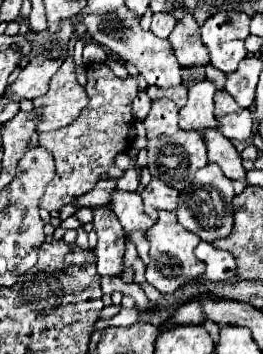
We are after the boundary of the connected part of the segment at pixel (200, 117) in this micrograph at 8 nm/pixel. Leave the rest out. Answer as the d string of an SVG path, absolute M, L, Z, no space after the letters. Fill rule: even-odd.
M208 79L198 81L190 87L188 103L184 109L180 109L180 129L198 131L200 135L204 135L206 129L218 127L218 121L214 119L214 113L212 113L214 93L216 93L216 87Z

